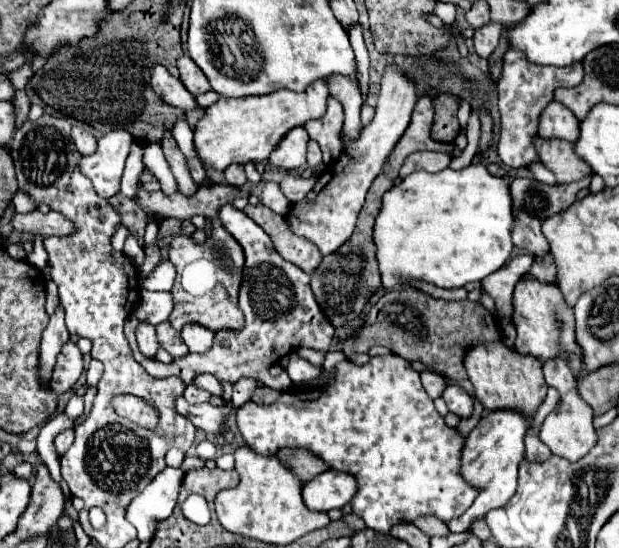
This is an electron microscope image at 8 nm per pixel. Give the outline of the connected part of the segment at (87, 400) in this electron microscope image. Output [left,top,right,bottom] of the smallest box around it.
[74,386,97,426]

